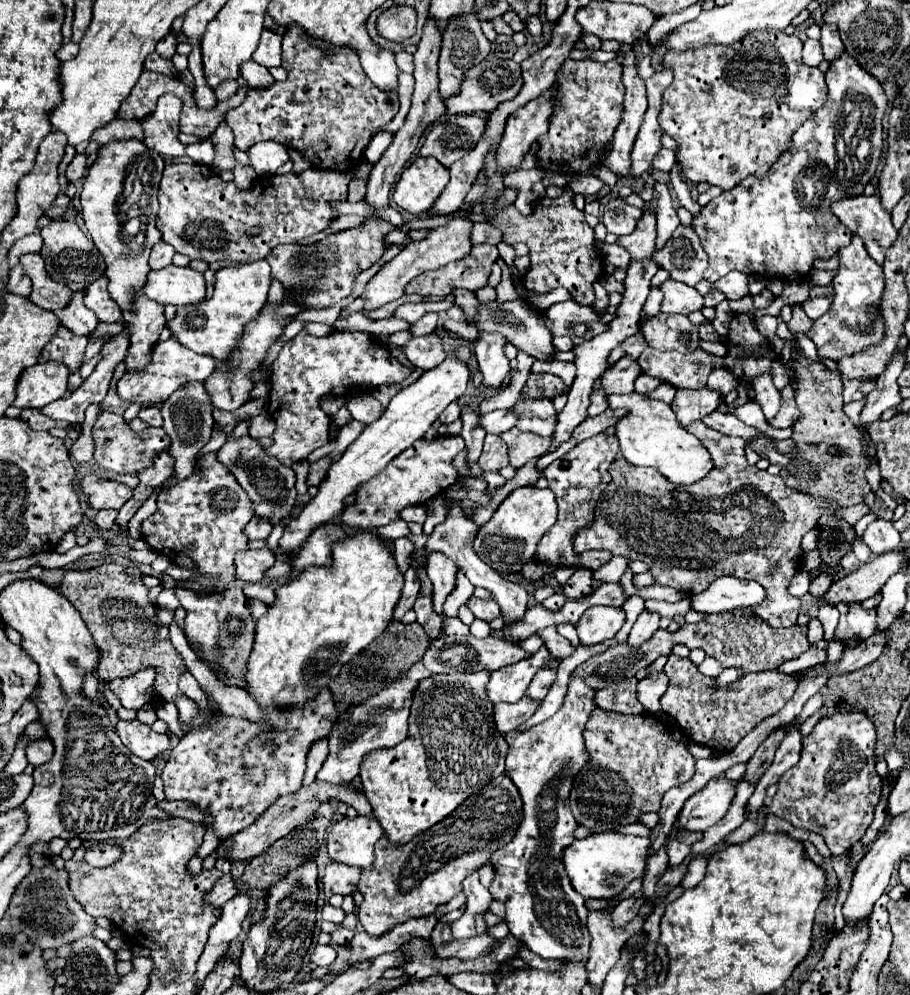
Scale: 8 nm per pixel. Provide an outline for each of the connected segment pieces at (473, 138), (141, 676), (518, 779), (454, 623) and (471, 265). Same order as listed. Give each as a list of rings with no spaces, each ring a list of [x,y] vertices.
[[[476,115],[446,117],[430,127],[418,153],[422,157],[430,155],[438,159],[444,167],[450,167],[454,161],[462,159],[468,151],[476,147],[484,129],[484,119]]]
[[[140,669],[136,675],[126,677],[126,679],[116,679],[110,681],[108,687],[114,691],[114,695],[120,699],[122,707],[126,709],[140,709],[146,699],[144,693],[148,687],[154,683],[154,669]]]
[[[570,677],[568,681],[568,693],[564,707],[544,723],[518,733],[512,731],[506,735],[510,753],[506,757],[506,775],[512,779],[512,783],[518,787],[524,807],[524,817],[516,827],[516,835],[512,841],[492,853],[490,865],[494,867],[496,877],[490,883],[490,895],[494,901],[502,901],[506,905],[506,923],[510,933],[522,941],[532,953],[540,955],[542,959],[574,959],[580,961],[588,957],[590,953],[590,933],[586,929],[586,903],[584,897],[572,887],[564,863],[562,863],[562,851],[564,847],[570,847],[574,843],[574,831],[576,821],[570,813],[568,795],[572,789],[572,781],[576,773],[582,769],[582,765],[588,761],[588,753],[584,747],[584,725],[590,717],[590,713],[596,709],[594,705],[594,689],[584,683],[580,677]]]
[[[446,619],[444,625],[446,625],[444,627],[446,635],[462,635],[462,637],[468,635],[468,627],[462,621],[458,621],[458,619]]]
[[[474,245],[466,259],[438,267],[436,271],[426,271],[412,279],[406,293],[418,293],[424,297],[446,297],[454,289],[478,291],[486,287],[492,265],[498,261],[498,249],[494,245]]]

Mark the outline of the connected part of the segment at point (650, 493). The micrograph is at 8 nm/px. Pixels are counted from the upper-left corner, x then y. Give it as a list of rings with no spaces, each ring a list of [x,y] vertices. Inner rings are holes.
[[[692,421],[688,425],[688,431],[696,435],[704,447],[708,447],[714,469],[710,475],[694,485],[672,485],[666,481],[664,475],[660,475],[652,467],[634,467],[624,457],[612,461],[610,465],[610,477],[608,489],[600,499],[596,501],[596,511],[592,513],[594,519],[584,531],[576,533],[576,539],[572,539],[574,551],[584,553],[588,549],[604,549],[612,555],[622,555],[626,559],[640,559],[650,565],[650,571],[656,577],[656,583],[670,585],[682,593],[696,595],[704,591],[716,577],[732,575],[738,579],[752,579],[760,583],[766,589],[764,603],[754,607],[754,613],[764,619],[770,627],[792,627],[796,625],[796,617],[802,607],[802,599],[792,597],[788,593],[788,585],[792,577],[800,571],[804,551],[800,547],[802,537],[820,523],[820,517],[832,507],[832,501],[818,499],[814,495],[794,491],[788,487],[780,475],[770,475],[766,471],[760,471],[758,467],[748,465],[744,447],[746,441],[740,437],[722,435],[710,427],[706,427],[702,421]],[[770,567],[776,567],[774,573],[770,573]]]

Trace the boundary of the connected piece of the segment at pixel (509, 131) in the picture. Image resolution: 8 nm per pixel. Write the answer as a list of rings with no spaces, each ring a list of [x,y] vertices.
[[[554,87],[540,93],[538,99],[532,99],[524,107],[516,109],[504,127],[504,135],[496,153],[496,165],[498,173],[502,169],[510,169],[522,163],[522,157],[526,151],[530,151],[530,145],[548,131],[550,117],[554,113]]]

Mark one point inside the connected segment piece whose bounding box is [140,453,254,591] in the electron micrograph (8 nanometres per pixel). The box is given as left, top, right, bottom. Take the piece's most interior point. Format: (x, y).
(199, 524)

